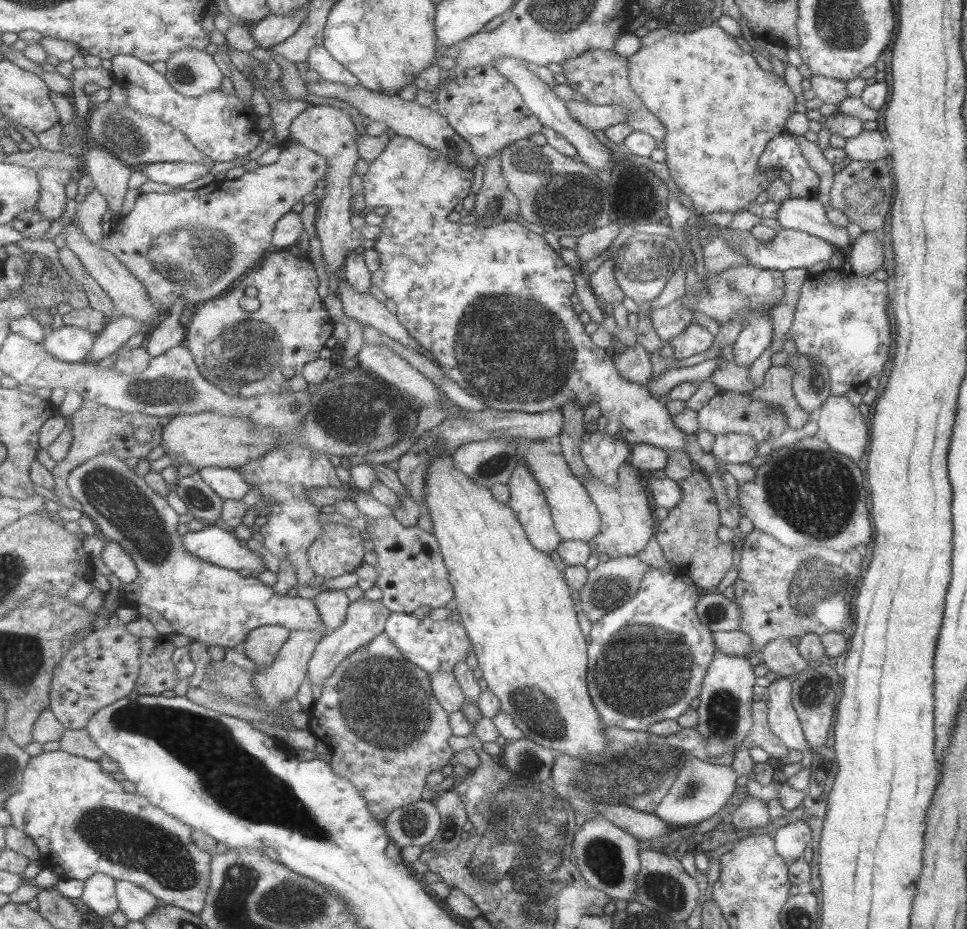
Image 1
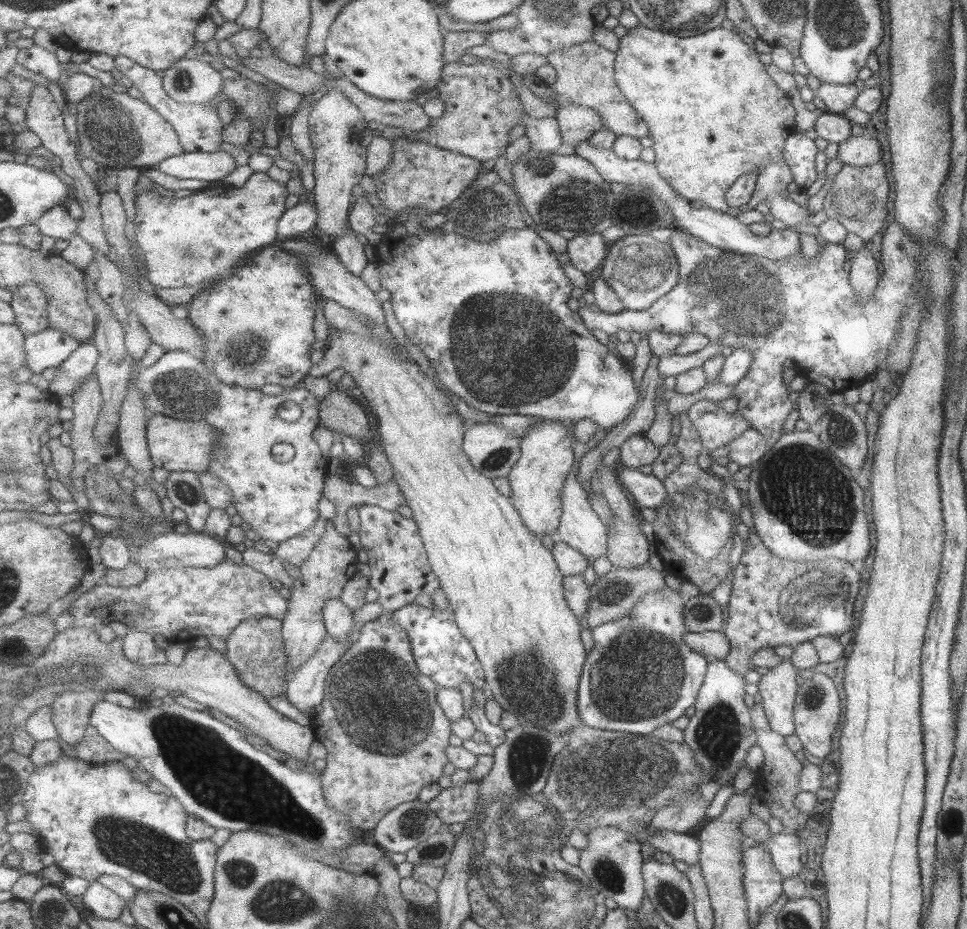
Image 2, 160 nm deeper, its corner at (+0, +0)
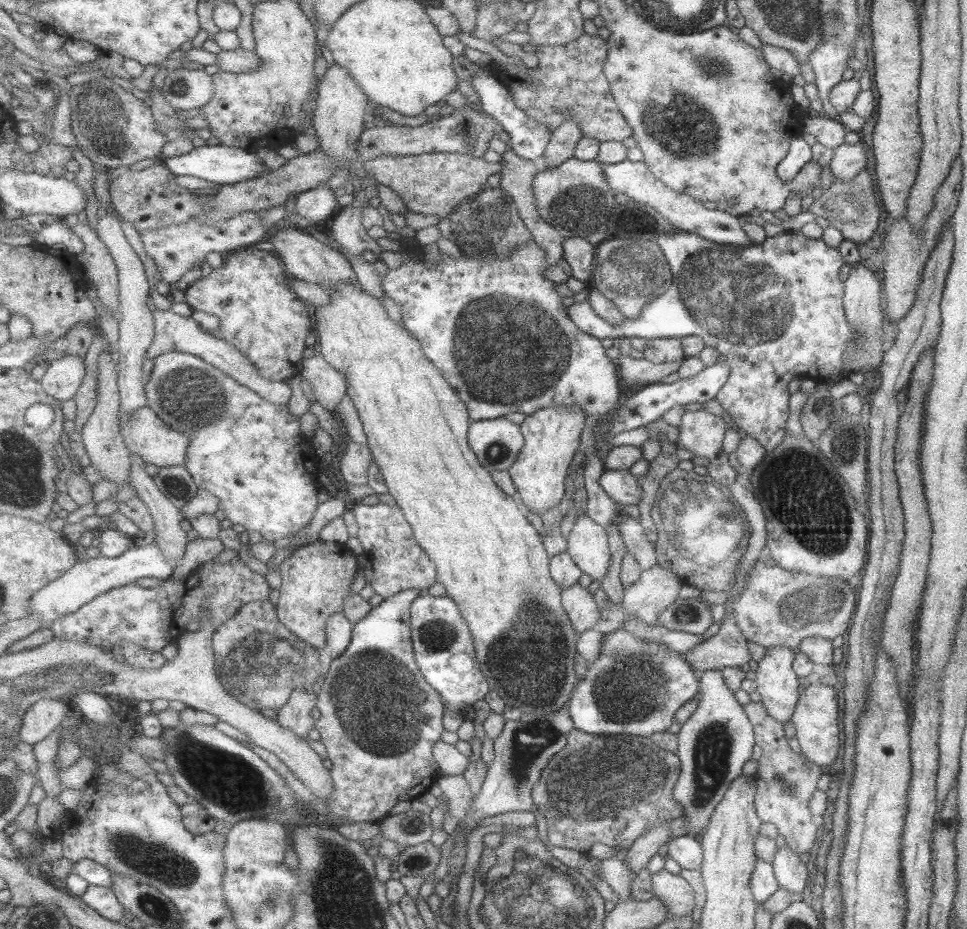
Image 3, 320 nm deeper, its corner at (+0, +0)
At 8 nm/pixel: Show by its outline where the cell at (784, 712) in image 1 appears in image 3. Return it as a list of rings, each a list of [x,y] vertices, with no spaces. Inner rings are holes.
[[[783,645],[764,649],[764,655],[756,662],[754,670],[756,691],[766,713],[783,725],[793,714],[798,699],[798,676],[792,669],[797,650]]]

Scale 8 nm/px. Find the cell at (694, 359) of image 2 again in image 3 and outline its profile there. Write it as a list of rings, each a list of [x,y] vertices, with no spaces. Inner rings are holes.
[[[620,355],[616,358],[620,377],[627,388],[637,388],[637,386],[657,383],[667,374],[678,370],[681,361],[660,362],[659,364],[651,362],[645,358],[635,359],[628,355]]]

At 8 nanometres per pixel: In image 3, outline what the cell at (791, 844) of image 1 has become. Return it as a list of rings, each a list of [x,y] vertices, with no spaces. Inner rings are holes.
[[[785,845],[777,849],[770,863],[778,888],[789,891],[796,899],[799,898],[807,881],[807,870],[799,859],[799,853]]]

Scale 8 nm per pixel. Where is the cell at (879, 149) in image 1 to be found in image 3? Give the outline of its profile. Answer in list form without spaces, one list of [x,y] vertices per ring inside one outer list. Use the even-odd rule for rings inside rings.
[[[858,142],[849,145],[841,143],[839,146],[832,148],[832,157],[828,163],[833,180],[847,182],[851,180],[867,162],[865,145]]]

